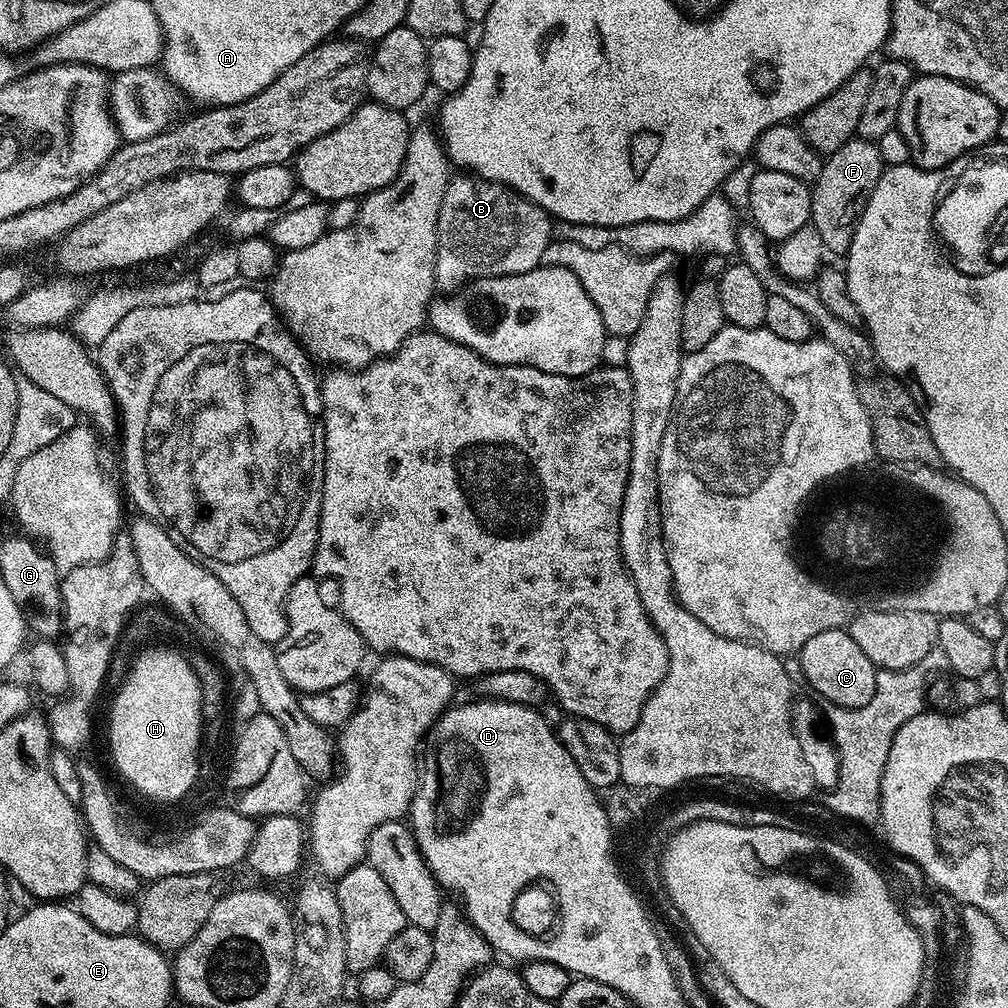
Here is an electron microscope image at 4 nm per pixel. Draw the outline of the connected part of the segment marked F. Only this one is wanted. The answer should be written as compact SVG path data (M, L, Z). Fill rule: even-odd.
M853 138L838 146L838 150L827 153L818 178L811 185L812 218L810 224L821 235L820 244L828 252L843 257L850 250L850 242L854 238L854 230L862 218L862 210L866 210L866 202L870 202L870 194L874 194L874 186L878 186L878 178L885 170L884 159L875 142Z

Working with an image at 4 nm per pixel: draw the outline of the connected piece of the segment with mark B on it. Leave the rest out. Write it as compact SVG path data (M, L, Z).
M471 174L453 175L438 214L436 288L445 288L445 293L452 294L457 291L455 288L463 289L480 277L532 271L541 266L542 253L553 239L552 217L519 191L490 184Z

